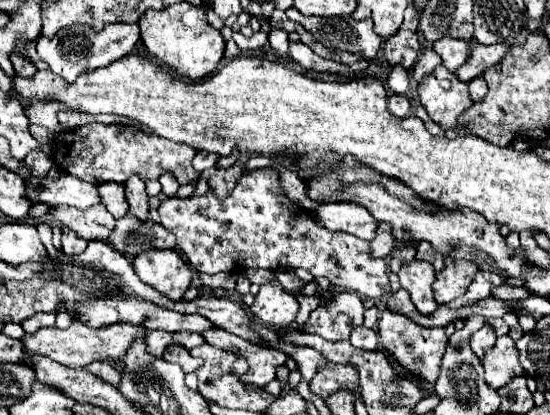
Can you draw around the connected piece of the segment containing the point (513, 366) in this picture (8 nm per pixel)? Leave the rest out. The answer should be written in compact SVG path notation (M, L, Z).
M509 335L499 337L495 345L485 351L485 355L481 357L481 363L485 369L485 383L491 389L499 389L505 383L509 383L509 379L523 375L519 353Z

